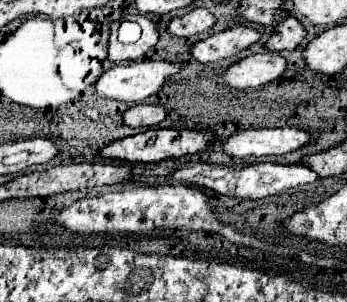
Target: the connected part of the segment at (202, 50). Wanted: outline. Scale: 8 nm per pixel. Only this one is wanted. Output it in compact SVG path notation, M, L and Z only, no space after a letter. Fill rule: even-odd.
M237 25L227 31L215 33L207 37L205 41L195 43L191 47L191 55L201 63L213 63L213 61L221 61L221 59L239 55L241 51L255 45L259 39L261 39L261 31Z

